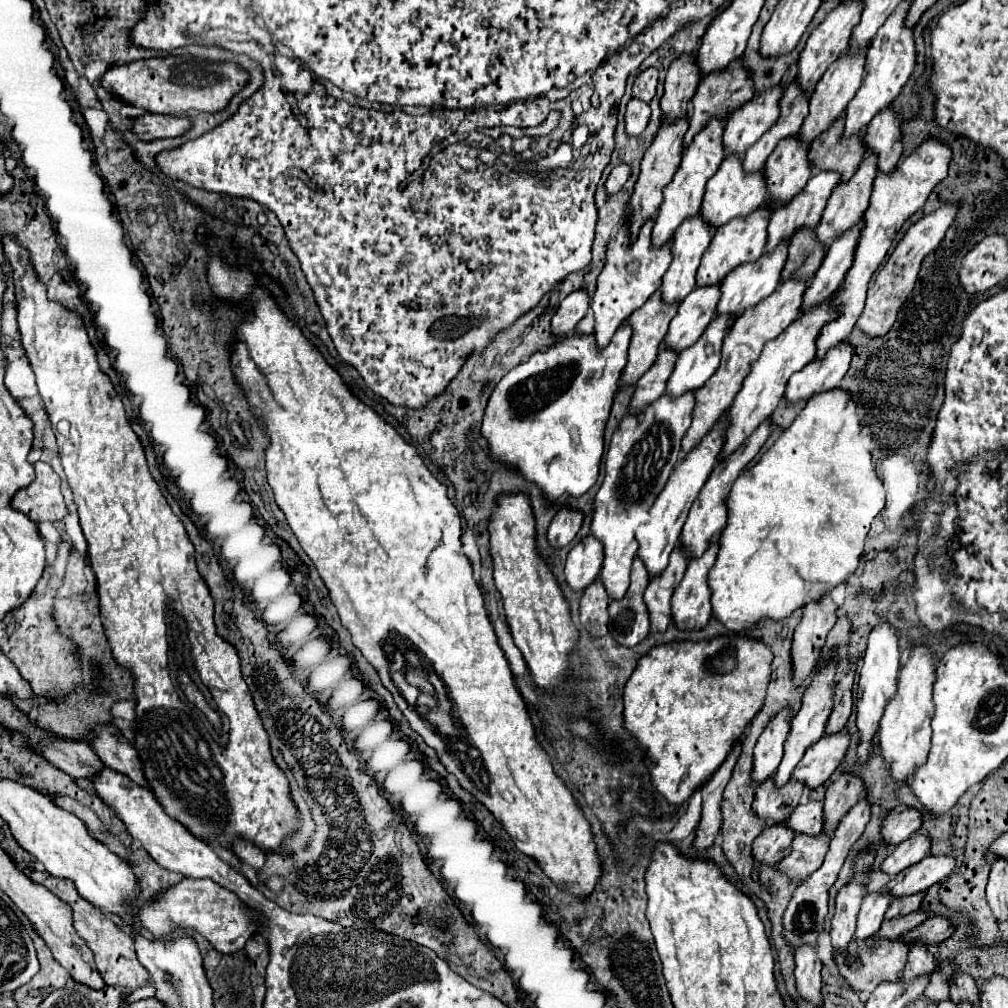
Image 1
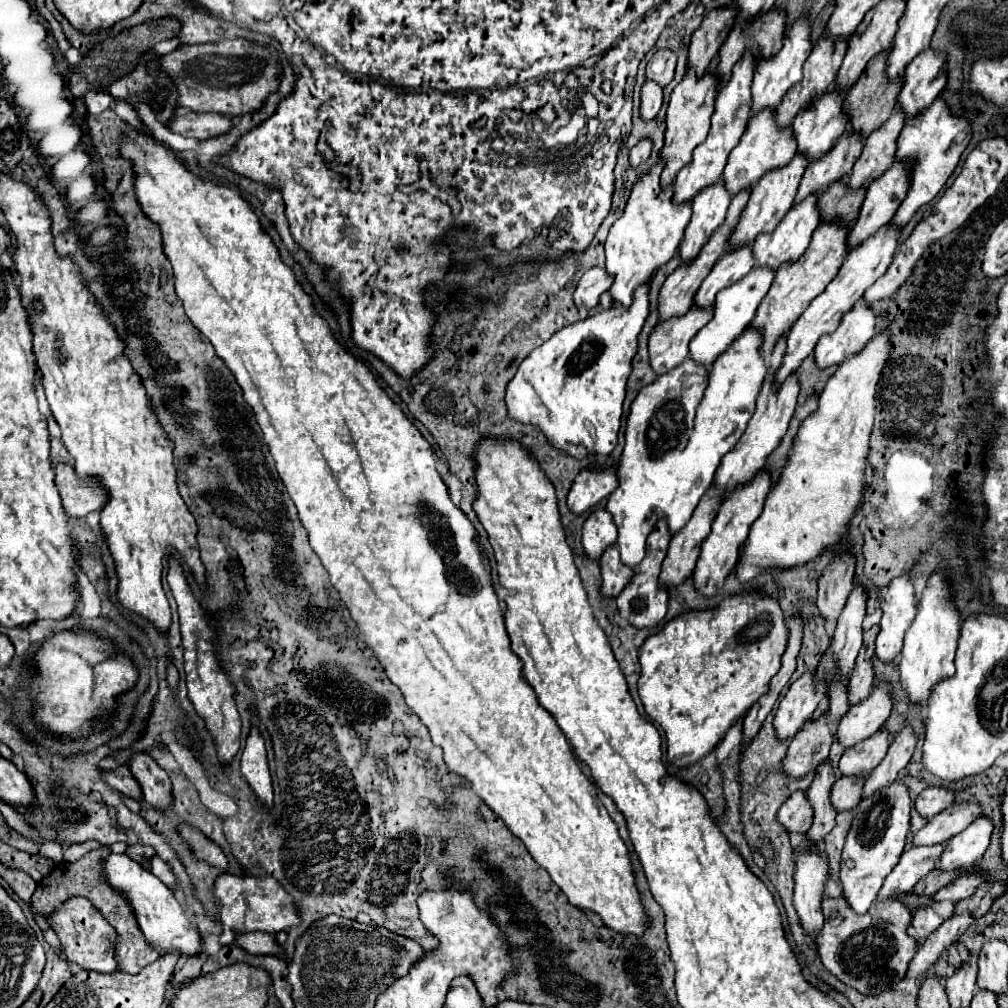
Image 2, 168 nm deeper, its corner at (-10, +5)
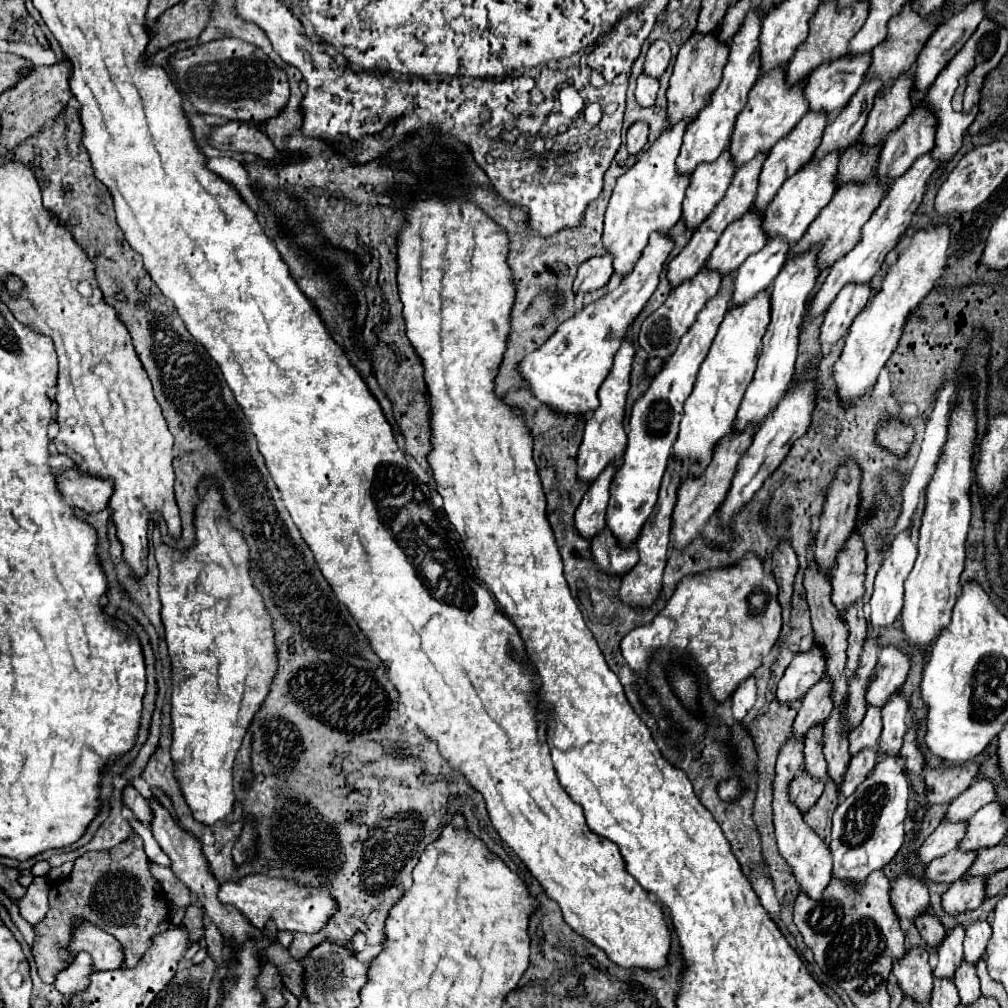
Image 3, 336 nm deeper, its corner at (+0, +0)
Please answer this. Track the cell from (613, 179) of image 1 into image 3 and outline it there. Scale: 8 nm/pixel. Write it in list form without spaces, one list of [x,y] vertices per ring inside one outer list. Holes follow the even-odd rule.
[[[638,121],[634,123],[630,129],[628,129],[628,135],[626,135],[626,149],[630,155],[638,155],[642,151],[642,147],[646,145],[648,141],[648,125],[644,121]]]

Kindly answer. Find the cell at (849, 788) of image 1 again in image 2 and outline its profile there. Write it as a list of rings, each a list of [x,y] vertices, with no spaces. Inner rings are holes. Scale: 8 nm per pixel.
[[[880,728],[866,740],[848,748],[840,758],[840,772],[844,776],[868,776],[876,768],[876,764],[880,764],[880,760],[886,756],[886,750],[890,746],[888,738],[888,730]]]

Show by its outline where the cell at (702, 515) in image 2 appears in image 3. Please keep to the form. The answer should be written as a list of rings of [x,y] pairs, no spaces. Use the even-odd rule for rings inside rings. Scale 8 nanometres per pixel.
[[[750,427],[742,435],[738,435],[738,437],[726,435],[718,443],[718,447],[714,449],[714,457],[712,457],[710,467],[700,477],[690,479],[690,481],[686,479],[680,485],[680,489],[678,489],[678,503],[676,503],[674,513],[672,513],[672,539],[674,539],[674,545],[676,545],[678,551],[686,549],[686,545],[690,545],[690,541],[694,541],[702,533],[702,529],[706,527],[708,519],[714,515],[714,511],[726,499],[726,493],[730,489],[736,465],[738,465],[740,457],[744,455],[744,451],[750,447],[752,435],[754,435],[754,431]]]

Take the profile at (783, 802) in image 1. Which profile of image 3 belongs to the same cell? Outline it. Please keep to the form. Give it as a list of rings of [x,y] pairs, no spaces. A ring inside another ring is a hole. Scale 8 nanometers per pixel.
[[[822,677],[822,681],[816,683],[810,689],[810,693],[806,693],[806,697],[802,699],[802,705],[800,705],[796,721],[794,721],[794,735],[804,737],[804,733],[810,731],[814,725],[820,725],[822,721],[826,721],[830,711],[832,711],[830,681],[826,681],[826,677]]]

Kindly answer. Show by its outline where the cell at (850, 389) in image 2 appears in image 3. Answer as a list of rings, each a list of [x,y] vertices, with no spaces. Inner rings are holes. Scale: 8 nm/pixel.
[[[946,225],[928,229],[928,231],[916,231],[910,247],[900,249],[900,257],[894,267],[884,277],[882,289],[874,295],[870,305],[854,319],[850,325],[850,333],[844,341],[844,349],[840,359],[834,363],[832,377],[836,383],[836,397],[844,407],[854,407],[860,397],[864,397],[876,383],[878,373],[890,359],[892,351],[898,345],[898,339],[902,335],[902,325],[908,317],[908,313],[932,291],[936,281],[942,277],[946,259],[948,259],[948,247],[950,247],[950,231]]]

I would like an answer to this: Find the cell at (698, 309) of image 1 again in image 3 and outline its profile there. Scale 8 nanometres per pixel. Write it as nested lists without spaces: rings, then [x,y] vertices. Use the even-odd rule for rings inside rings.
[[[748,211],[742,219],[734,221],[718,239],[710,259],[706,261],[706,269],[714,269],[720,277],[734,273],[746,257],[758,253],[766,245],[766,237],[762,233],[762,213]]]

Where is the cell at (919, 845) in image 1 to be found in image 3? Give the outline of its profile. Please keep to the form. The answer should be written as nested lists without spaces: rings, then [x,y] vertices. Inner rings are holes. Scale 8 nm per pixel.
[[[974,781],[962,795],[958,795],[944,819],[946,821],[968,821],[980,807],[992,803],[996,797],[996,791],[994,791],[994,785],[990,781]]]

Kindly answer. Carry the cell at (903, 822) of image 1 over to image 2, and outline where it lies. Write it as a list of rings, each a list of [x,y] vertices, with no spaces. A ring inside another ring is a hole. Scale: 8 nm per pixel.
[[[924,788],[918,796],[918,812],[924,818],[932,818],[936,814],[940,814],[942,810],[946,810],[948,806],[954,804],[954,792],[948,788]]]

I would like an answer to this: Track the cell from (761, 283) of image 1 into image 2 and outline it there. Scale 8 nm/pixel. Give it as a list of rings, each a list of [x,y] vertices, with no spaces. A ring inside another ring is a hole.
[[[814,194],[814,196],[808,196],[806,200],[802,200],[798,204],[792,204],[792,208],[784,216],[784,220],[776,226],[774,232],[756,236],[756,240],[754,240],[754,258],[756,258],[758,266],[768,266],[772,270],[778,270],[784,262],[794,262],[808,248],[812,232],[820,224],[820,210],[818,210],[816,202],[818,202],[818,198]]]

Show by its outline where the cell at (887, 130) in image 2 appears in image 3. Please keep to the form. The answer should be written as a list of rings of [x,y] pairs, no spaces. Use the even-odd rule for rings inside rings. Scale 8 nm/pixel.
[[[904,75],[896,79],[892,89],[876,97],[876,103],[868,115],[868,123],[862,131],[862,137],[866,137],[870,145],[874,145],[874,141],[884,143],[884,139],[894,129],[898,129],[898,125],[908,117],[908,113],[912,111],[910,93],[912,93],[912,79],[910,75]]]

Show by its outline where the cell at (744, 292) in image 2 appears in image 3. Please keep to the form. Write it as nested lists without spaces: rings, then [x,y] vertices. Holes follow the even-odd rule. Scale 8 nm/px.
[[[780,237],[770,239],[762,251],[750,255],[734,273],[734,289],[730,295],[730,309],[754,299],[762,289],[768,289],[784,265],[788,243]]]

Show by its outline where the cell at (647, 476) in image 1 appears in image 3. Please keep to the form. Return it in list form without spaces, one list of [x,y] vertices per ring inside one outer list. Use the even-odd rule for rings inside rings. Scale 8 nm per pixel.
[[[724,277],[722,287],[718,295],[698,313],[696,323],[690,327],[690,333],[686,333],[676,349],[676,353],[670,357],[670,361],[664,363],[660,373],[652,379],[650,387],[638,397],[632,405],[630,421],[628,421],[628,445],[622,459],[622,465],[616,469],[614,479],[610,483],[610,503],[608,503],[608,515],[606,525],[610,531],[614,531],[614,537],[622,537],[626,545],[634,545],[642,525],[650,517],[658,498],[662,477],[666,471],[670,453],[670,447],[674,447],[674,441],[678,437],[678,425],[682,419],[682,405],[692,393],[698,369],[708,355],[710,343],[724,319],[726,303],[730,303],[730,287],[732,277]]]

